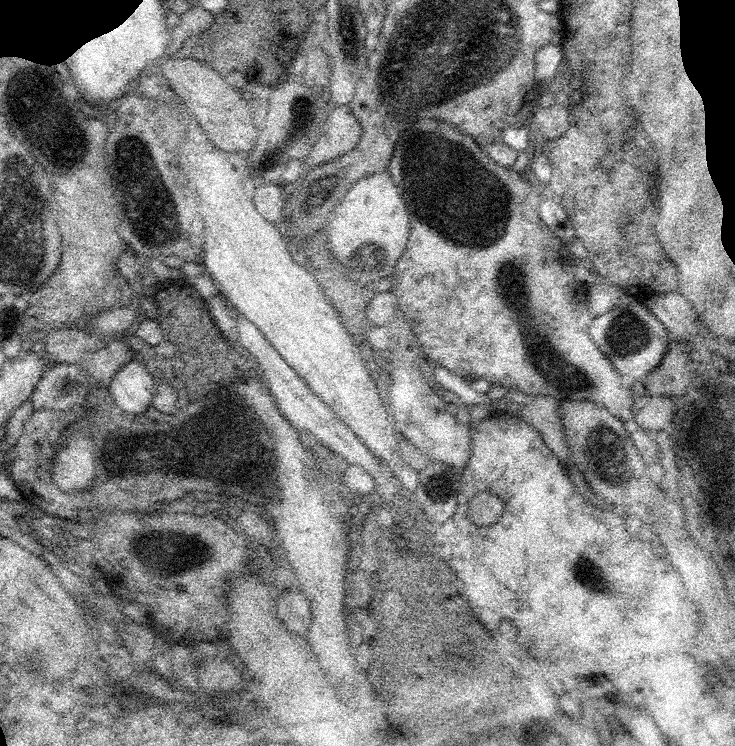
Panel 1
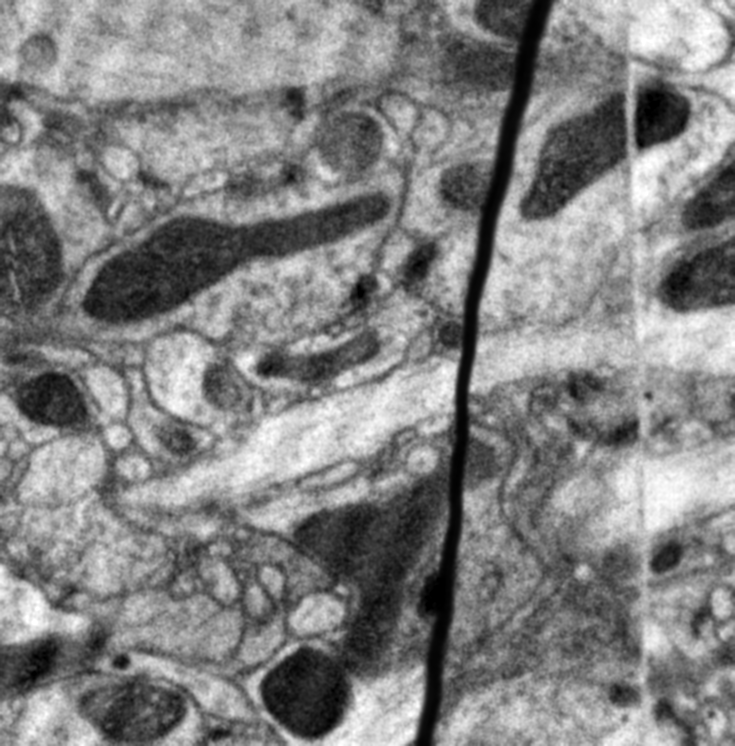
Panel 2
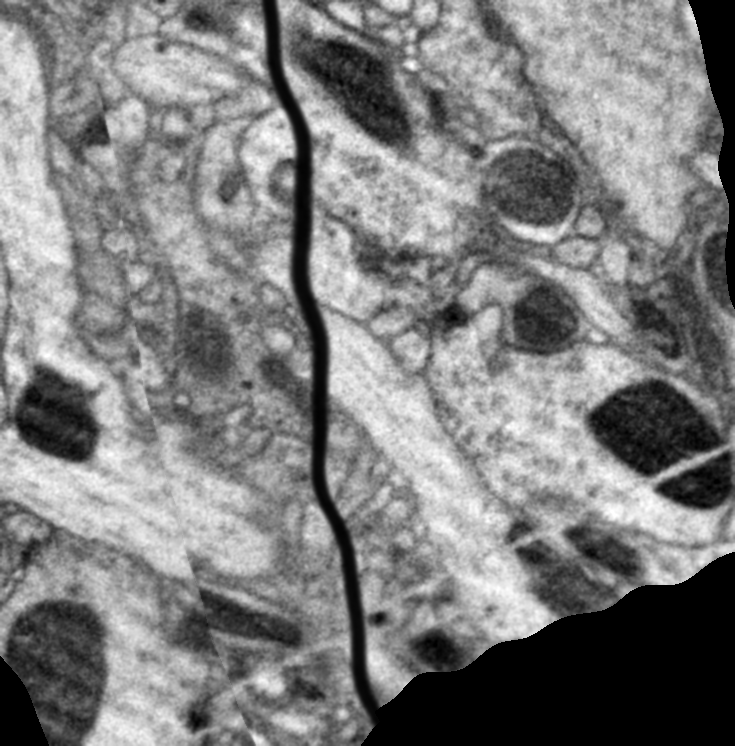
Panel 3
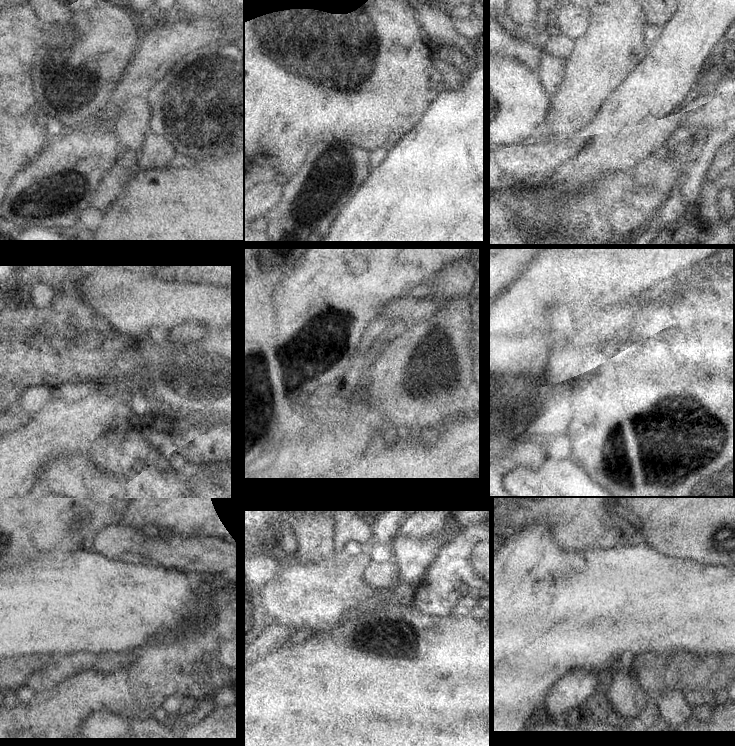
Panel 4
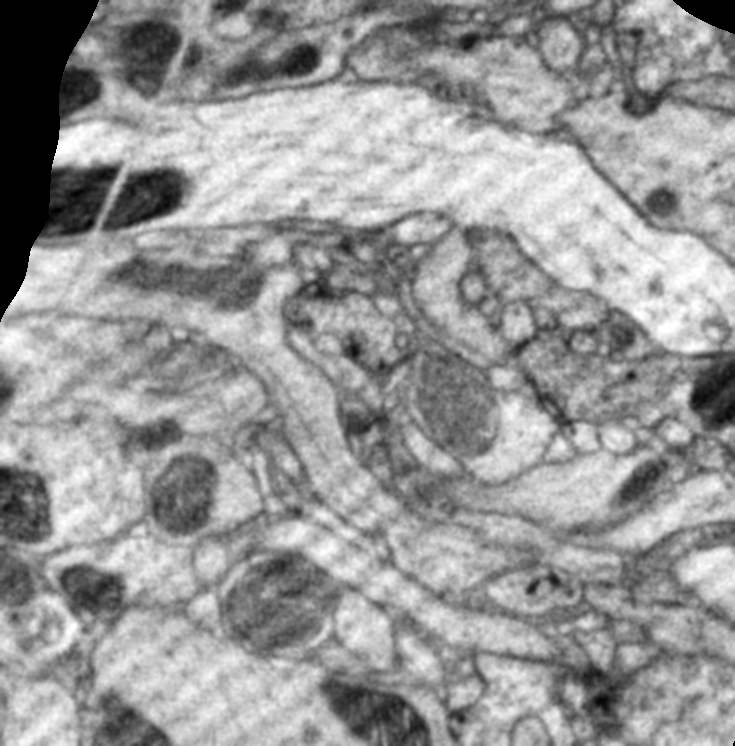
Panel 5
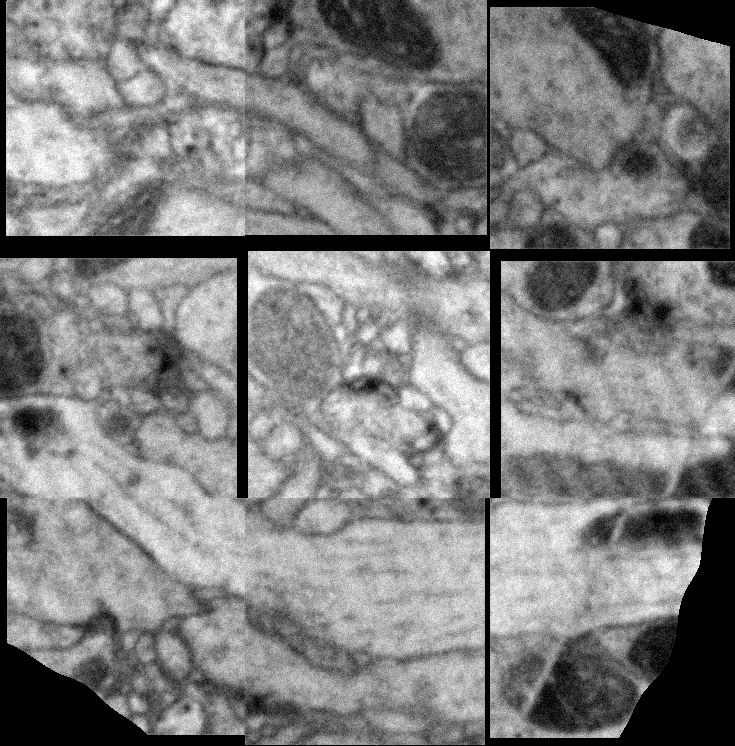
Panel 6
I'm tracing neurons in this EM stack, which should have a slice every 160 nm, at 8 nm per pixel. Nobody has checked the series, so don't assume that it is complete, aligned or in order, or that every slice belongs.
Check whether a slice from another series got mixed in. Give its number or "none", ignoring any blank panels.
none

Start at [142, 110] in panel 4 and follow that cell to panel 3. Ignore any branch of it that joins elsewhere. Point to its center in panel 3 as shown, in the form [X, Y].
[579, 254]

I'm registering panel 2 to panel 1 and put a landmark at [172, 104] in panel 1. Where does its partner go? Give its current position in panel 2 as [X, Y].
[23, 538]

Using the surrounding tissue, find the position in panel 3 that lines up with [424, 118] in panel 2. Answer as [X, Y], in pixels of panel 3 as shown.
[594, 239]

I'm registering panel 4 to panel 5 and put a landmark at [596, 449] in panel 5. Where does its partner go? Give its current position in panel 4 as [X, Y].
[578, 43]

